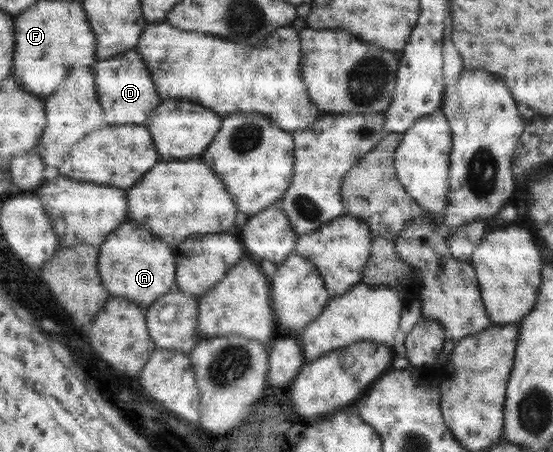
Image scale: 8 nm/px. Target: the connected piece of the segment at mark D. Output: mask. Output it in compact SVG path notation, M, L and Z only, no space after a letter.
M135 49L122 52L111 60L99 60L93 64L95 70L95 92L103 108L106 124L143 124L149 118L149 112L161 101L153 86L150 72Z

